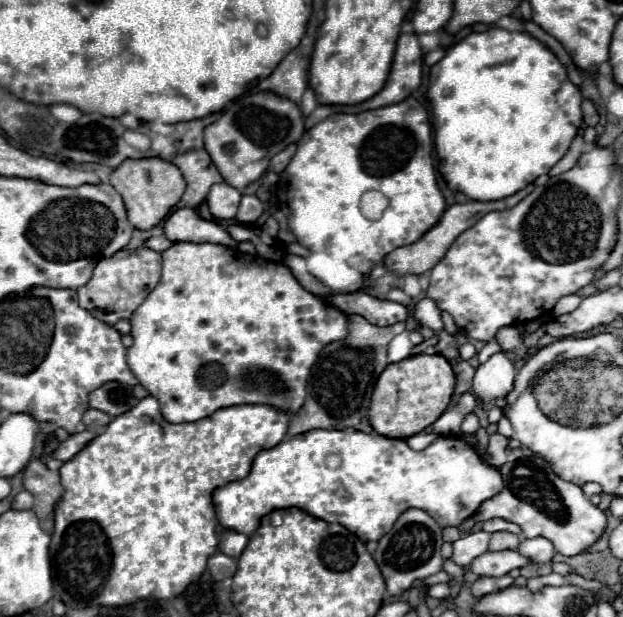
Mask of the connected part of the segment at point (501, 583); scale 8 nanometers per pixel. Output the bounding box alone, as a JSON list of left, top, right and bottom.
[471,574,513,600]

